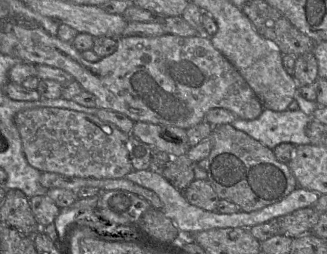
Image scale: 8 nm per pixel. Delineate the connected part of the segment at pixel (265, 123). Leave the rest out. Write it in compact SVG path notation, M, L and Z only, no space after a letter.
M264 109L256 119L239 118L231 125L273 150L281 143L295 146L310 144L310 138L306 134L310 121L311 117L301 110L276 112Z

